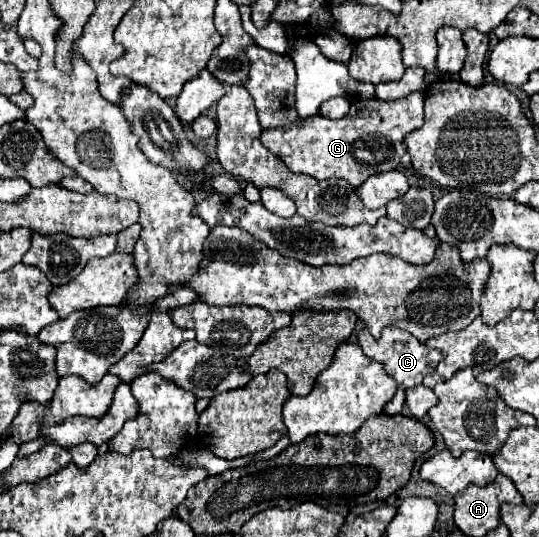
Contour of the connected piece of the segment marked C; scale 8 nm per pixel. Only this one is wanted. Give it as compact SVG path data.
M391 326L391 328L385 328L379 340L375 340L375 338L369 334L369 330L363 328L361 334L359 334L359 346L363 348L363 352L365 352L369 358L381 362L381 364L385 366L385 372L397 382L397 386L399 386L399 388L405 388L405 390L411 388L411 386L421 384L427 374L433 374L433 372L435 372L437 362L442 360L442 353L439 350L433 350L433 348L429 348L429 346L417 342L417 338L413 338L409 332L397 330L397 328L393 328L393 326Z

